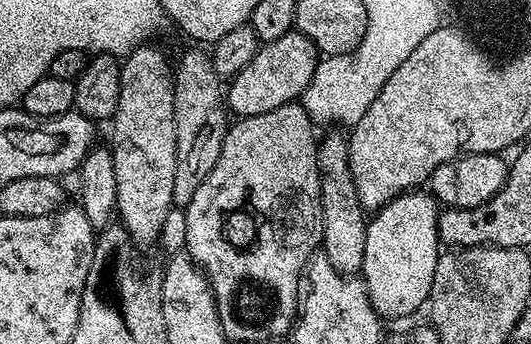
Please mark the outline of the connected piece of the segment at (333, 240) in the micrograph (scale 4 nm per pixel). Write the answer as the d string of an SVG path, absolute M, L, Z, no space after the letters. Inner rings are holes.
M344 133L329 134L320 139L317 167L321 173L321 207L323 236L320 249L335 272L357 276L361 274L363 252L367 248L367 211L355 192L355 180L349 163L349 139Z

